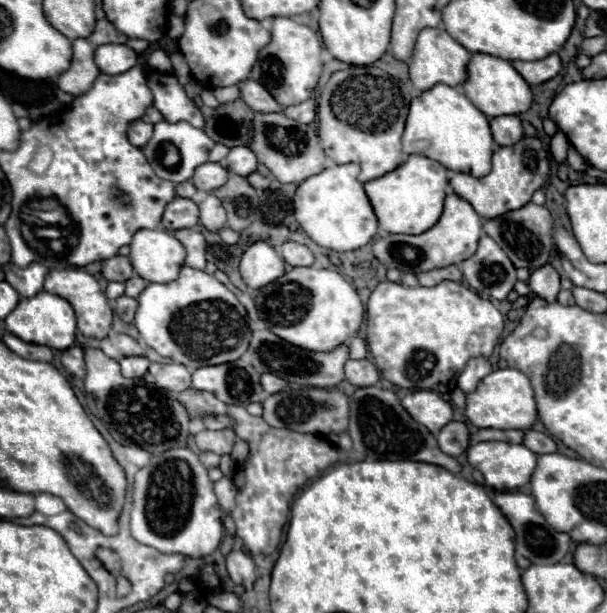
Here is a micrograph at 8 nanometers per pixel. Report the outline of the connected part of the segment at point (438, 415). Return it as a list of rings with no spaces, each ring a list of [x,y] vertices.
[[[416,390],[402,398],[412,420],[426,426],[434,436],[452,420],[452,408],[432,390]]]

